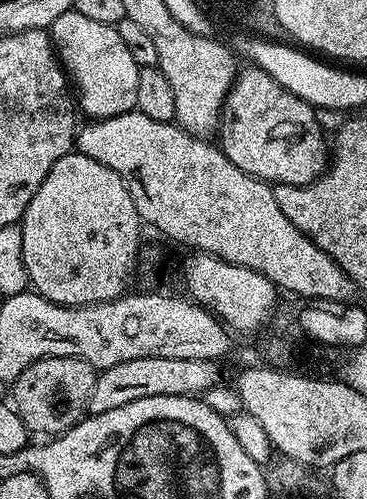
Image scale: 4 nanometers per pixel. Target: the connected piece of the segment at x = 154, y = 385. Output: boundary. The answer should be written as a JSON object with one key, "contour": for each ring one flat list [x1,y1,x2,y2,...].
{"contour":[[146,357,140,360,122,361,101,371,94,381,90,398,84,406,90,414,103,414,112,408,132,404,132,400,144,400,144,396,203,394,220,381,221,366,215,359,175,360,167,357]]}

